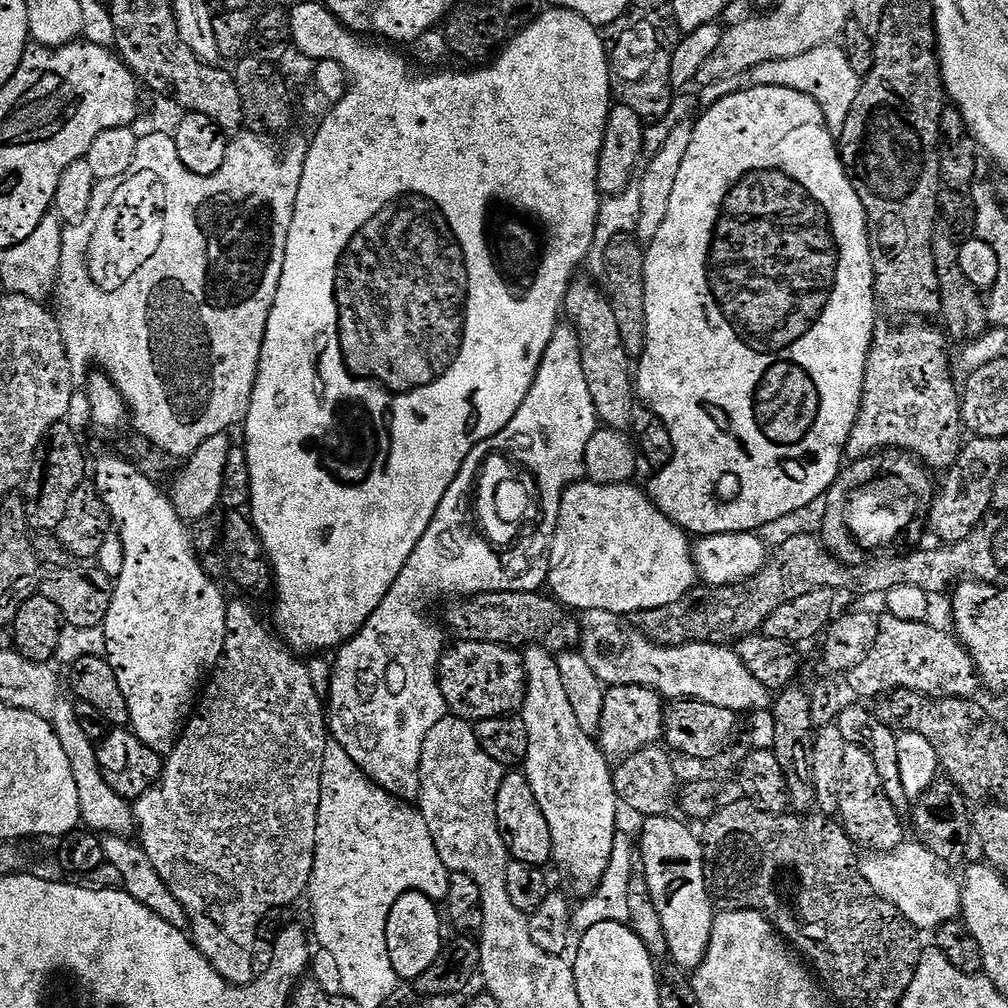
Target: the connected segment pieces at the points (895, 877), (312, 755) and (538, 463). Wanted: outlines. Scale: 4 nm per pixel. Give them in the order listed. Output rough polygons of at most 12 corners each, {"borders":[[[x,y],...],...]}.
{"borders":[[[902,842],[858,864],[905,923],[934,926],[955,885],[932,852]],[[242,601],[134,800],[229,982],[301,899],[326,708]],[[557,327],[507,433],[556,500],[598,429],[580,343]]]}

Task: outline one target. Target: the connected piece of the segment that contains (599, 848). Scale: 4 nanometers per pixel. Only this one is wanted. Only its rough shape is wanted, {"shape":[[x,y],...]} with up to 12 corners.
{"shape":[[553,653],[522,654],[522,773],[576,892],[617,841],[613,769]]}

